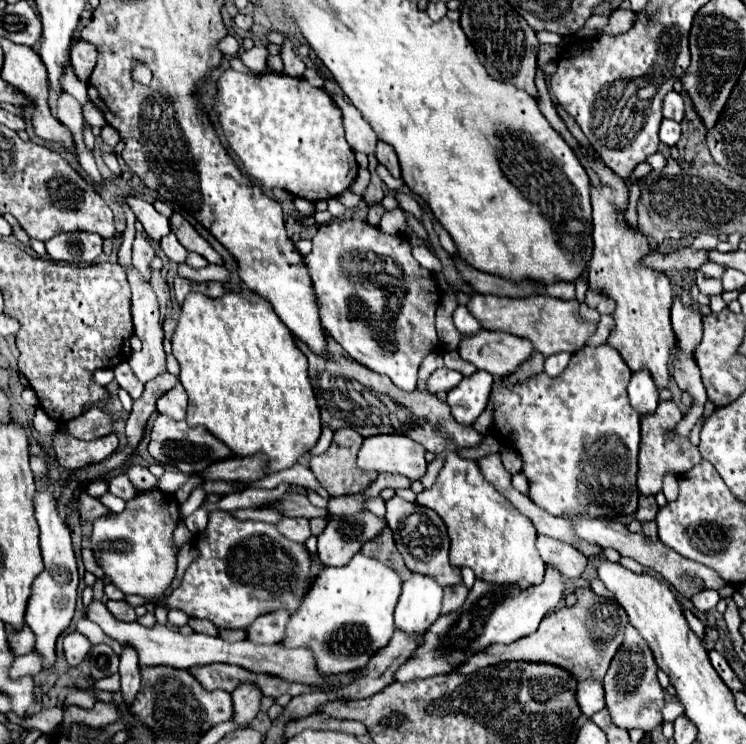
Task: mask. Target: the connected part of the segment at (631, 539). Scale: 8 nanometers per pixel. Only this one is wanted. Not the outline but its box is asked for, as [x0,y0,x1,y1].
[574,516,722,598]

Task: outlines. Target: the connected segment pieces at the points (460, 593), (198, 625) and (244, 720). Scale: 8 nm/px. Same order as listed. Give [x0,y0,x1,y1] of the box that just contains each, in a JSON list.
[[442,584,468,614],[188,618,218,636],[232,684,260,728]]

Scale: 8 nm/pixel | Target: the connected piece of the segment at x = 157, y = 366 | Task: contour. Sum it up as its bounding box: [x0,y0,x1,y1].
[126,266,166,384]

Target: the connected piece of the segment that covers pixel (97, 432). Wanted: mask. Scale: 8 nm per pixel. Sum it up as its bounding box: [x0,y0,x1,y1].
[58,408,112,440]

